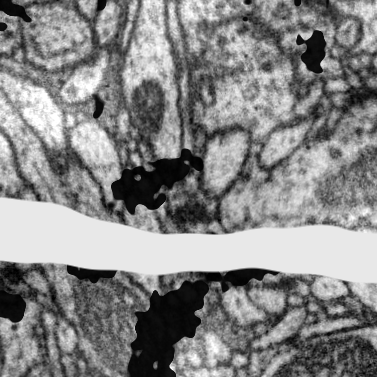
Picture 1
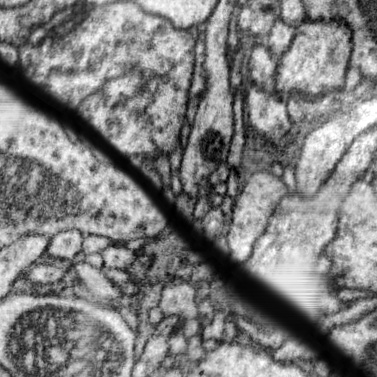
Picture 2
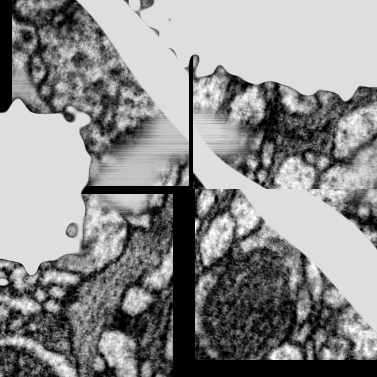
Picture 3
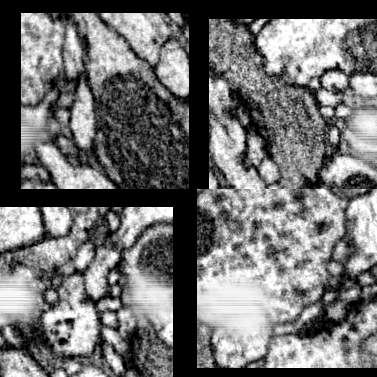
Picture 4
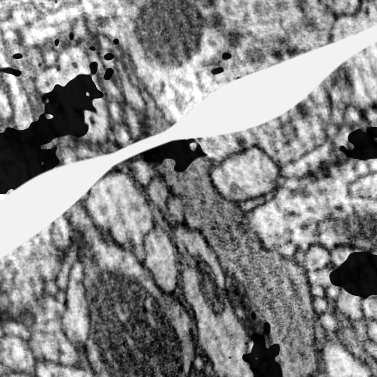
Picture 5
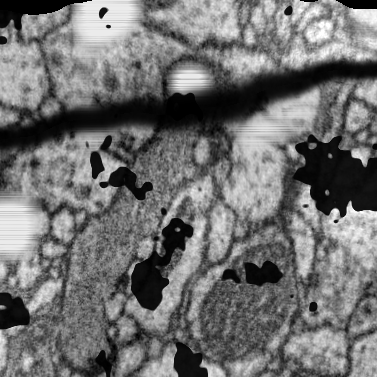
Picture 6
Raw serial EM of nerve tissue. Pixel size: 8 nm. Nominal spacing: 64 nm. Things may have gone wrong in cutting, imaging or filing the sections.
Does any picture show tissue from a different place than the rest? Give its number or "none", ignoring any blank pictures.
none

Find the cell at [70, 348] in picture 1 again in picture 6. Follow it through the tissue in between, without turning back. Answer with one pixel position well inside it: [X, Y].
[304, 239]

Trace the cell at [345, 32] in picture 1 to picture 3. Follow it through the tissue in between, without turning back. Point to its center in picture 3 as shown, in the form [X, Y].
[38, 72]

